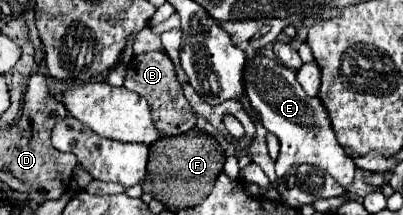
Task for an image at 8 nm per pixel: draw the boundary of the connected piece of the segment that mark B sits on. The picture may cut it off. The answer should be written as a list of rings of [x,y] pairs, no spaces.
[[[145,52],[145,54],[135,56],[131,60],[131,64],[127,66],[125,88],[129,88],[129,90],[141,94],[143,98],[147,98],[147,102],[151,106],[155,126],[159,128],[159,132],[163,132],[163,136],[179,136],[179,134],[189,132],[195,126],[197,116],[195,116],[191,104],[187,102],[187,98],[183,96],[183,88],[175,78],[173,62],[169,60],[167,54],[163,54],[163,52]]]

